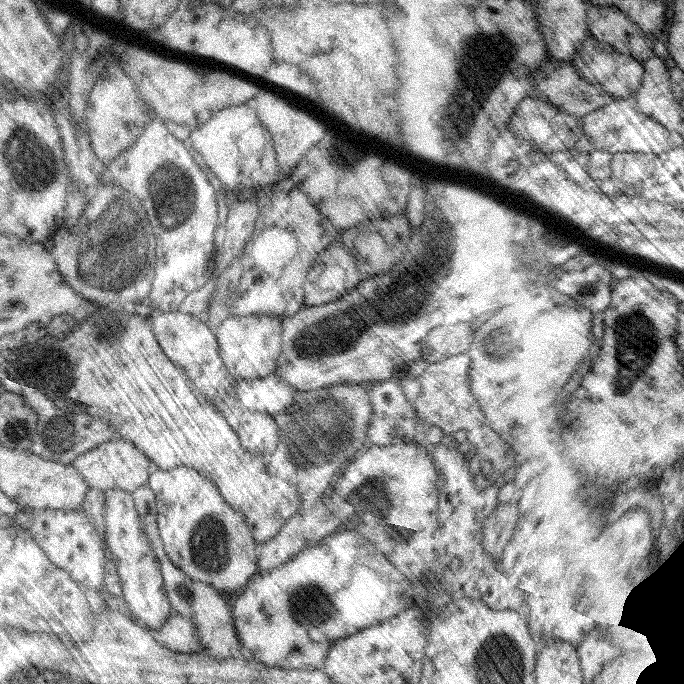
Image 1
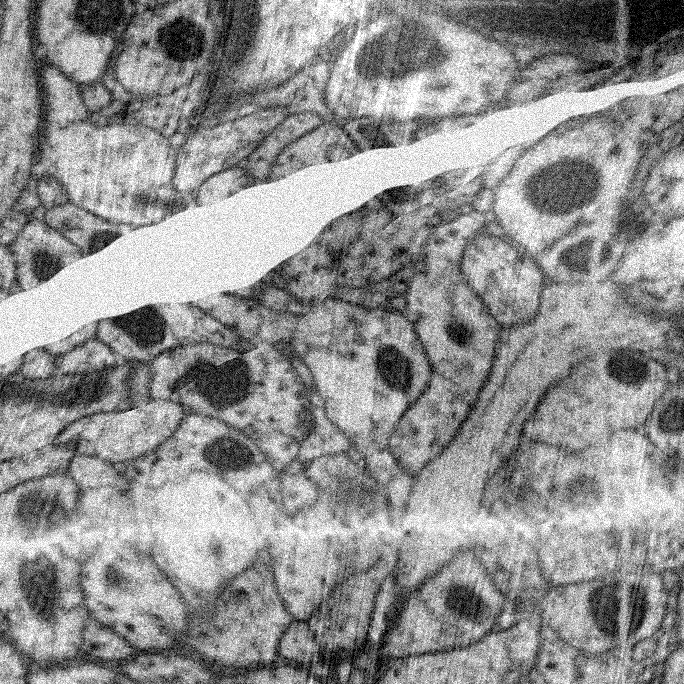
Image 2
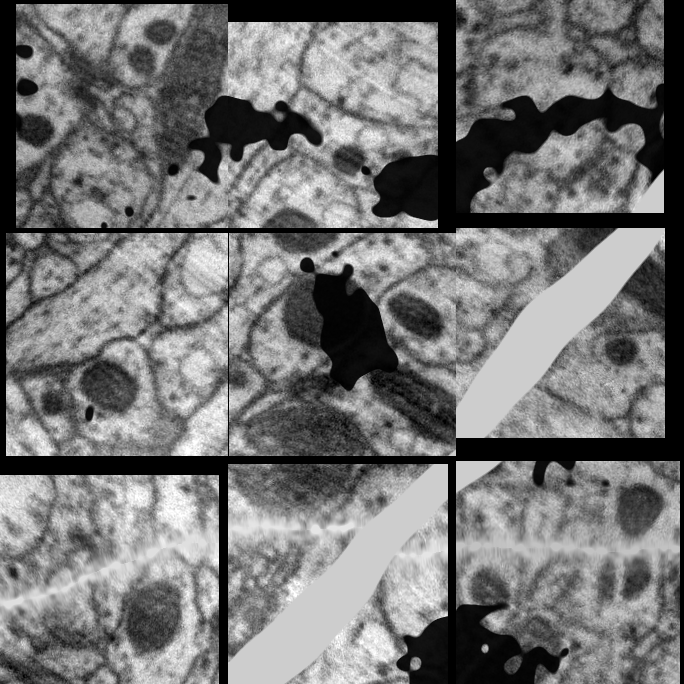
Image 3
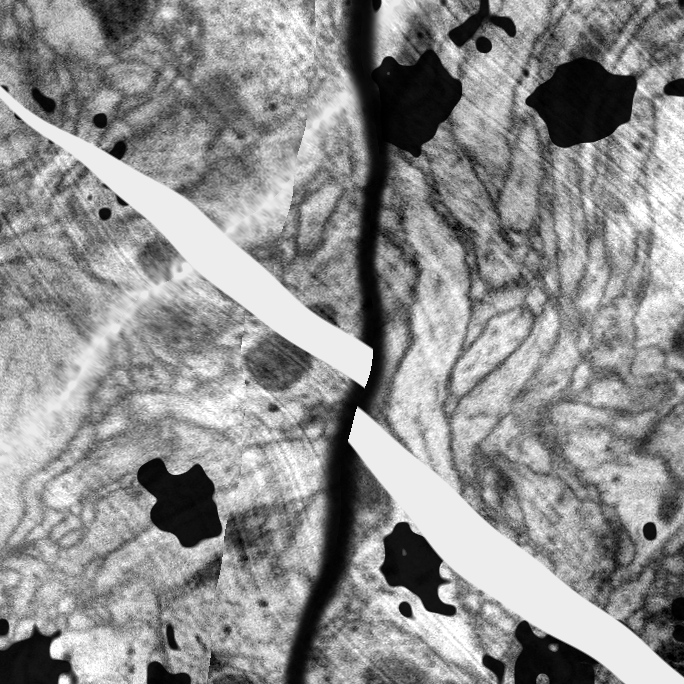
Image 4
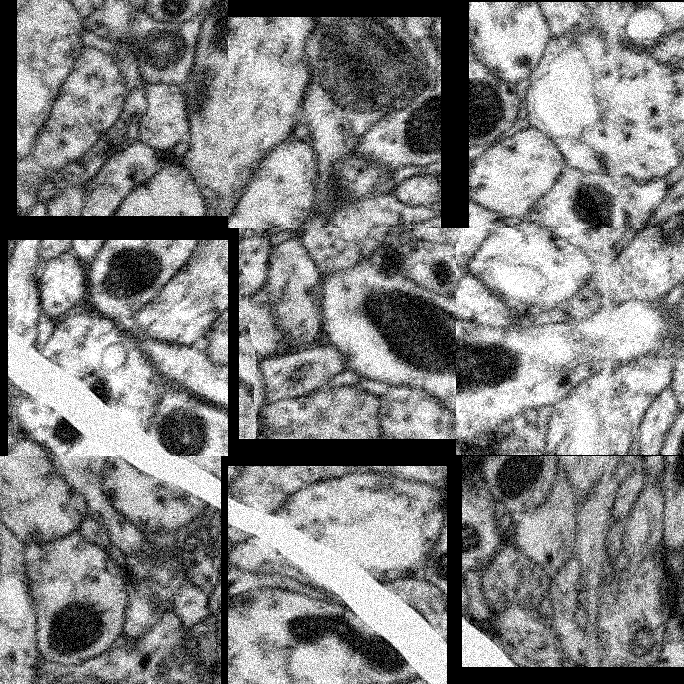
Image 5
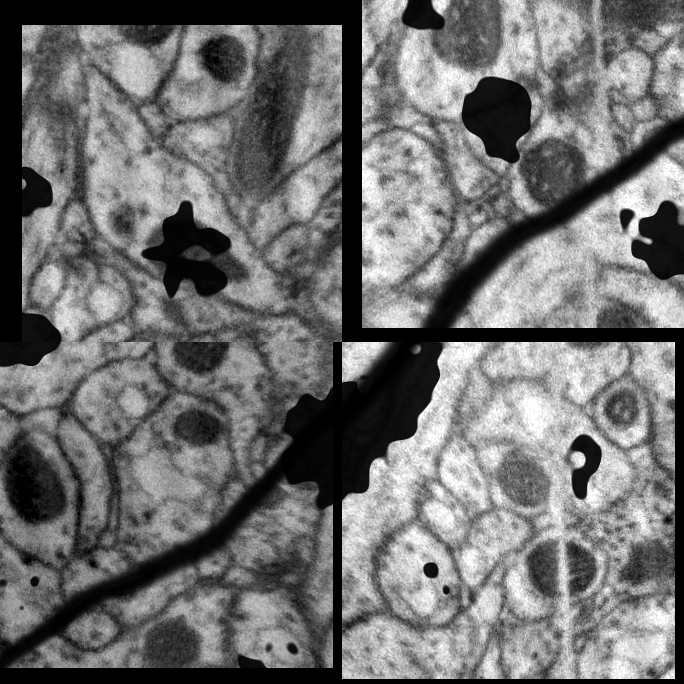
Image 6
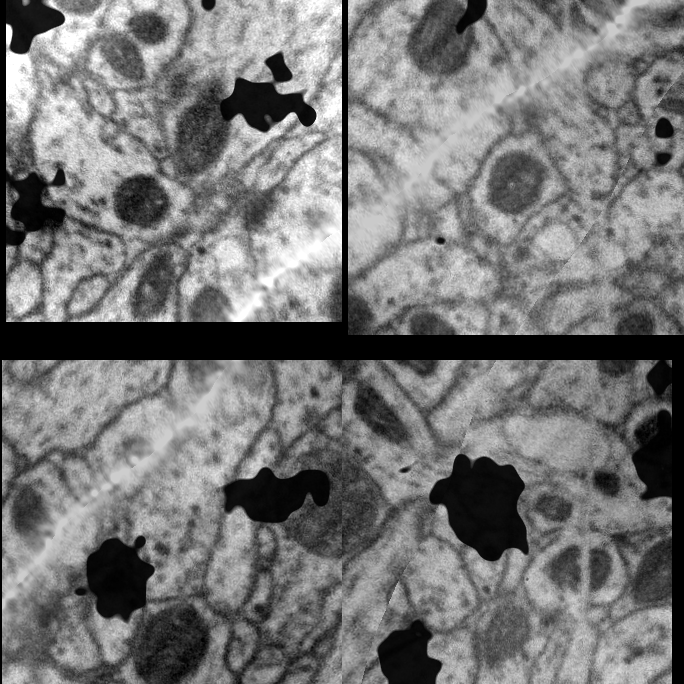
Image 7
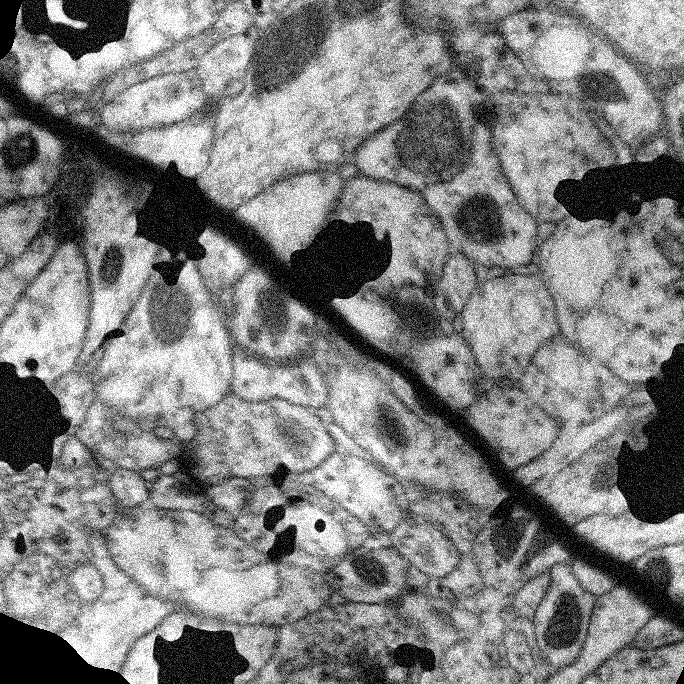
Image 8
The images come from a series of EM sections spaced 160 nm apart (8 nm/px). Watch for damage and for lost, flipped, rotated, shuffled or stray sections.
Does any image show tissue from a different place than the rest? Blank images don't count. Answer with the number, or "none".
4

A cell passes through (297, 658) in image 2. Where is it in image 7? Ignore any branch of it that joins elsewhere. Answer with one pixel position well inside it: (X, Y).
(246, 636)

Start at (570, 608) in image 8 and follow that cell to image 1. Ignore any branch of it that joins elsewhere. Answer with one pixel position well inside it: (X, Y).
(619, 127)

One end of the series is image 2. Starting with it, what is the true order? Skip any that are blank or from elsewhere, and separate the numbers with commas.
2, 6, 7, 3, 8, 5, 1

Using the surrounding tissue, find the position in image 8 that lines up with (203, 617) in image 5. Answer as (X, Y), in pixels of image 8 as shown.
(129, 499)

